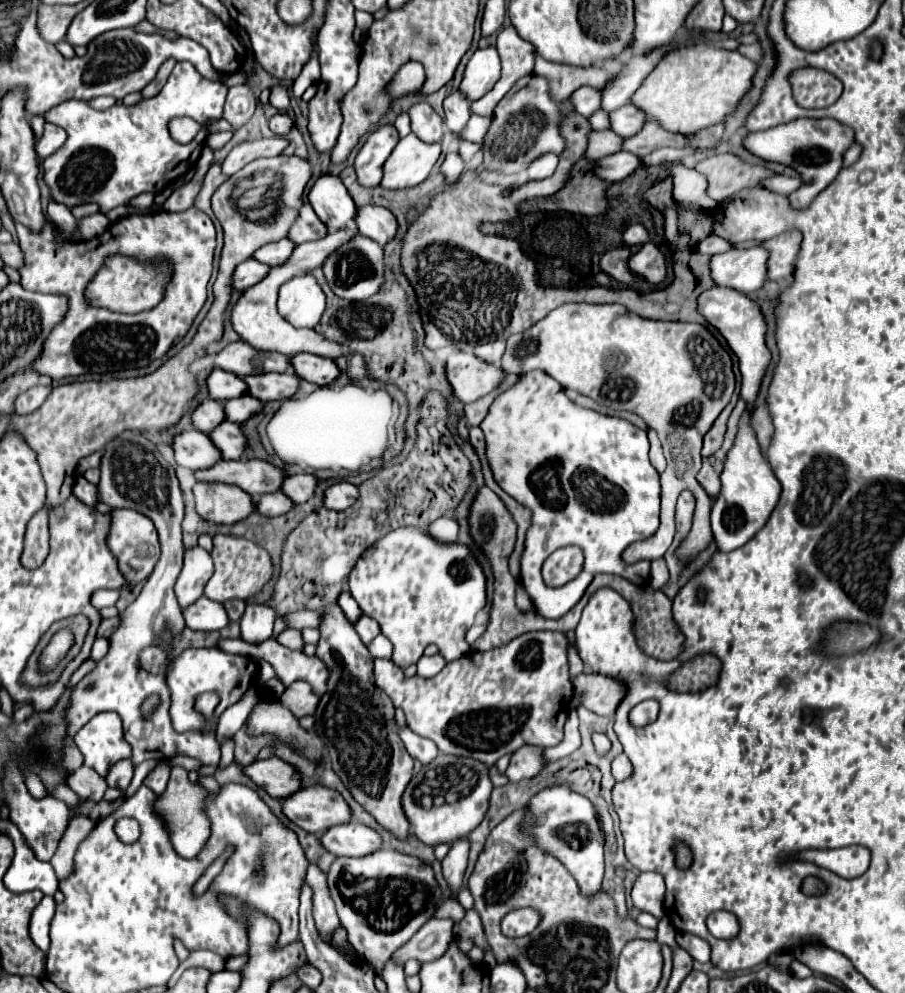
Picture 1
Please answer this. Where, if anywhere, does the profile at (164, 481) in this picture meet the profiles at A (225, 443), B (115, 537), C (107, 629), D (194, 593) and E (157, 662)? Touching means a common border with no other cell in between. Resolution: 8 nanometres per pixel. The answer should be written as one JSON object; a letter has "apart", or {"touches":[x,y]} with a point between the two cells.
{"A":"apart","B":{"touches":[155,530]},"C":{"touches":[116,628]},"D":{"touches":[175,582]},"E":{"touches":[144,668]}}

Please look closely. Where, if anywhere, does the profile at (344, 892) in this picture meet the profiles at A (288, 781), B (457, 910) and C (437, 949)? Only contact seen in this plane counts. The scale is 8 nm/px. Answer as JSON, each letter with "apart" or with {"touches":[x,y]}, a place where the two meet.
{"A":"apart","B":{"touches":[436,909]},"C":{"touches":[413,935]}}

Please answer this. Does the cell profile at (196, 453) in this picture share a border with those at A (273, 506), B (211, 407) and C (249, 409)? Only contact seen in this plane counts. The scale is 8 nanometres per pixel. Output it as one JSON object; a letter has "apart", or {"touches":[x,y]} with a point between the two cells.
{"A":"apart","B":{"touches":[200,431]},"C":"apart"}

